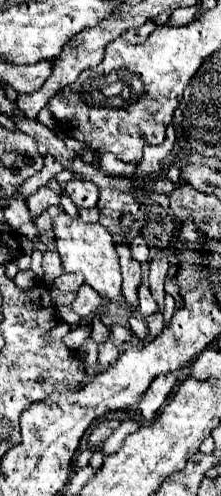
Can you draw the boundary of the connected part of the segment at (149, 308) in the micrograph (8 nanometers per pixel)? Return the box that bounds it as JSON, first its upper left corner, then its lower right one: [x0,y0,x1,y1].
[138,284,158,316]

